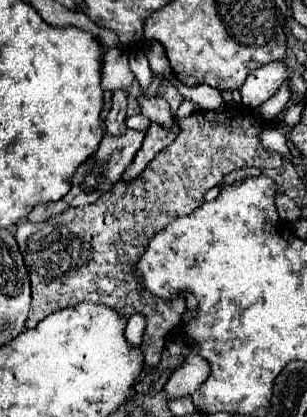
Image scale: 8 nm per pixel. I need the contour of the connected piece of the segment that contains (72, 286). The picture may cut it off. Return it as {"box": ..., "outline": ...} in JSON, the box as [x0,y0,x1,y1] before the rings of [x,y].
{"box":[16,106,284,382],"outline":[[[226,106],[220,110],[198,110],[180,120],[176,140],[160,150],[138,178],[116,182],[112,190],[84,208],[68,208],[42,224],[18,224],[16,242],[32,286],[26,328],[34,328],[52,312],[80,302],[108,306],[118,314],[142,314],[146,318],[144,342],[140,346],[144,370],[138,382],[156,372],[164,350],[164,336],[180,322],[186,304],[182,300],[164,302],[152,296],[132,278],[132,268],[154,234],[172,222],[172,218],[194,212],[204,202],[204,192],[222,184],[228,172],[244,166],[282,166],[284,156],[264,148],[260,142],[260,132],[266,124],[268,122],[264,122],[256,110],[252,110],[252,114]]]}

